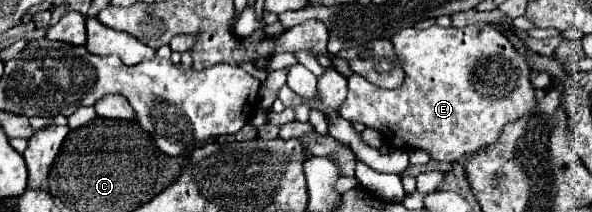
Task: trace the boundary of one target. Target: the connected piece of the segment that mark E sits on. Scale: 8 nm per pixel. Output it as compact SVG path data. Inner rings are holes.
M474 23L468 27L440 27L432 25L424 31L402 29L392 37L394 53L404 71L404 83L396 89L380 89L360 75L348 79L348 97L340 107L340 115L348 121L374 127L386 139L396 139L394 147L424 149L436 161L456 161L486 145L496 143L502 127L512 119L522 117L536 105L534 87L530 85L530 63L512 41L496 27Z

